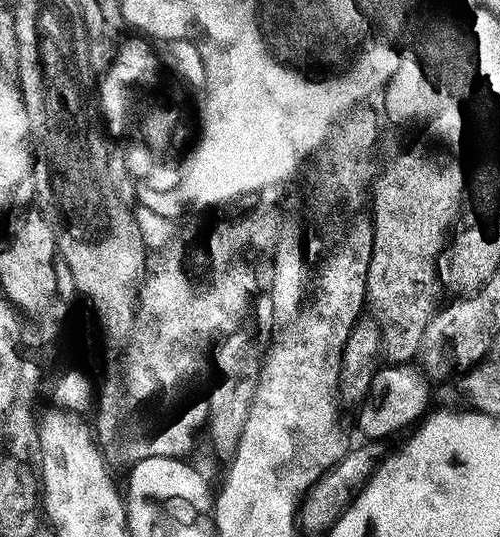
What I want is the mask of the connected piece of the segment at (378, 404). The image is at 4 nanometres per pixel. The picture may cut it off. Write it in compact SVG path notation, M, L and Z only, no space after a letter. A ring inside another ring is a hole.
M385 363L371 383L365 402L356 410L357 429L370 442L384 442L384 437L416 426L430 412L434 382L417 363Z

